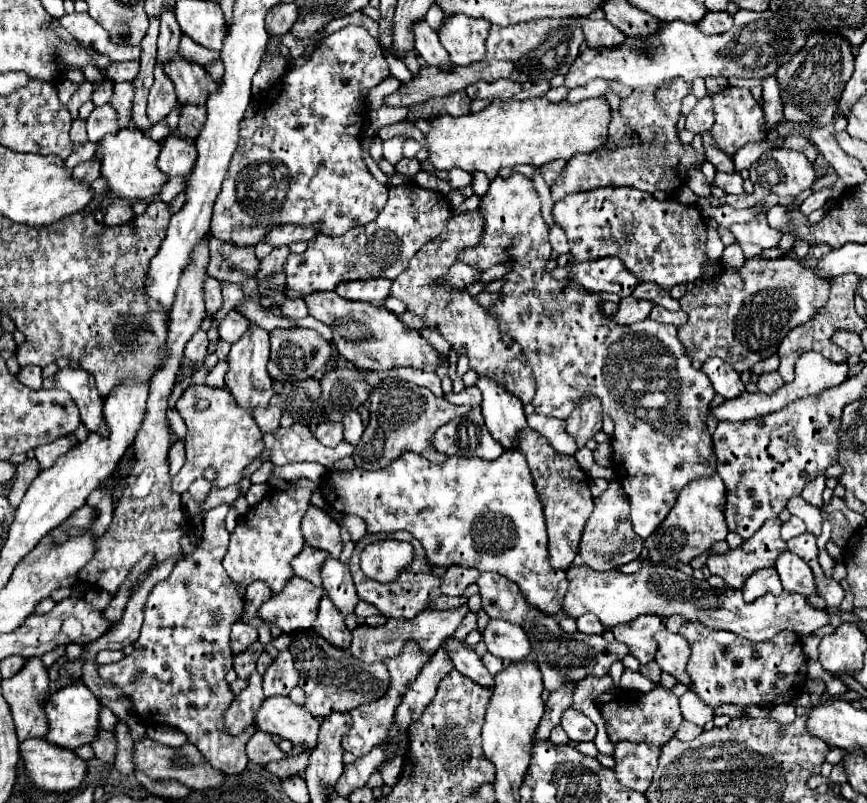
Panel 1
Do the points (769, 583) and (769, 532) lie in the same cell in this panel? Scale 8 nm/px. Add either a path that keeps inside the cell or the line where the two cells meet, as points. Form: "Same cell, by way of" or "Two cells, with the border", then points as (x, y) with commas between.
Two cells, with the border (742, 590), (745, 586), (746, 580), (755, 571), (775, 566)

